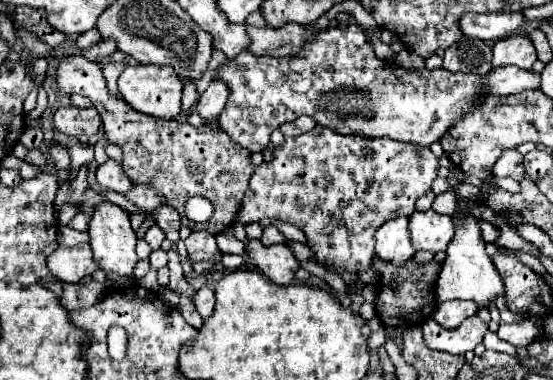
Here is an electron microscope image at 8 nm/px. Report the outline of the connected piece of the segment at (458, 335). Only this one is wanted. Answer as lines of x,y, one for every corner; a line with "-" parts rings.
477,314
471,316
469,320
465,320
465,324
461,324
461,328
445,330
433,318
423,322
421,328
423,328
425,344
429,348
449,352
449,354
465,354
469,350
475,350
475,346
483,340
483,336
487,332
487,324

